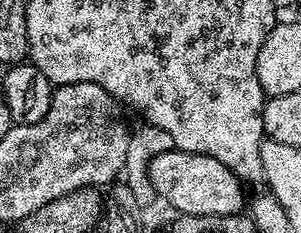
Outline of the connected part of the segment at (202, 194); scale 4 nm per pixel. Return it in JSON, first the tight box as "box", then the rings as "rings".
{"box":[149,150,245,216],"rings":[[[174,150],[171,152],[164,152],[156,156],[154,160],[149,164],[149,183],[153,185],[153,191],[158,197],[162,196],[171,207],[174,208],[174,213],[182,216],[236,216],[242,211],[241,208],[245,204],[245,192],[243,189],[243,181],[236,176],[234,172],[227,166],[223,166],[223,162],[219,162],[219,158],[211,158],[207,154],[195,154],[194,152],[183,152],[180,150]]]}

